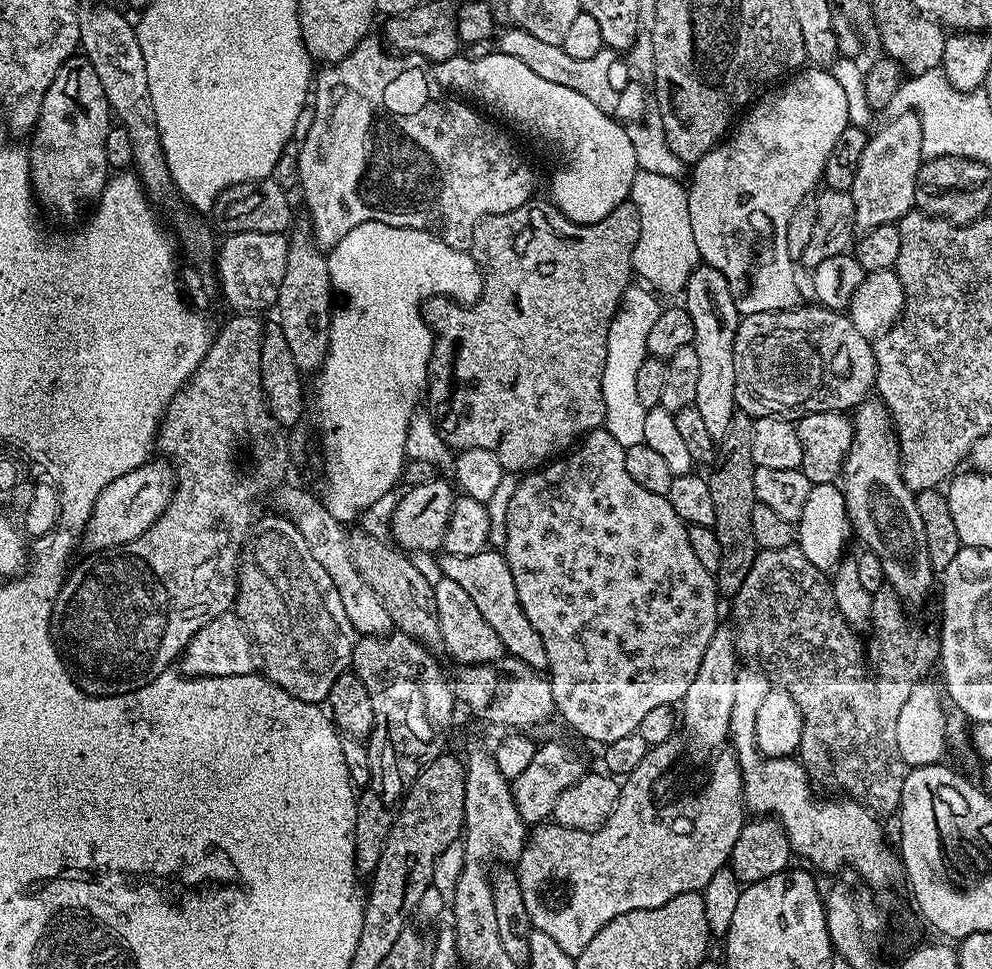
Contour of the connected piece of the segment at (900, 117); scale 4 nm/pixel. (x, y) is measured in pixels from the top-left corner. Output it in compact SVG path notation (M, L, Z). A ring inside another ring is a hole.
M898 112L892 121L869 135L866 150L858 162L851 193L854 198L854 218L860 230L896 224L913 211L916 202L916 179L924 151L922 150L922 122L915 112Z

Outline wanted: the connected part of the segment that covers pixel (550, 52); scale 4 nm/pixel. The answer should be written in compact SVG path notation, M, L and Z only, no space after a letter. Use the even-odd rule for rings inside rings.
M515 26L507 27L501 27L494 36L495 47L502 54L510 54L510 58L518 58L518 62L530 66L534 74L539 74L550 82L569 87L570 90L585 95L603 113L621 122L641 121L645 117L643 115L646 108L644 92L640 85L630 84L632 74L619 51L604 47L591 58L573 58L564 50L563 45L551 44L544 38L534 38L534 34Z

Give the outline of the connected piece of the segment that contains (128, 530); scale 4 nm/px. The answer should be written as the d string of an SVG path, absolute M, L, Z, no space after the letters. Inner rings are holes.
M149 459L147 464L130 470L130 474L122 474L122 478L114 478L114 482L98 494L98 502L94 502L94 510L88 517L82 537L83 547L88 547L89 553L104 552L108 548L134 542L134 538L146 534L146 530L158 522L176 492L176 474L167 459L156 459Z

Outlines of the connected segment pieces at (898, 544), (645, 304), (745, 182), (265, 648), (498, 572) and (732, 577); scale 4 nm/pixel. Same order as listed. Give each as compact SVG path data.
M869 398L856 405L850 419L852 442L844 459L842 491L851 531L867 551L878 554L887 587L909 605L920 604L932 588L934 569L926 550L916 493L908 489L900 473L900 449L888 407L879 398Z
M629 286L620 299L614 318L608 327L606 338L606 366L602 370L602 402L604 403L604 422L602 427L610 433L625 449L644 443L644 426L648 409L642 406L637 393L637 375L642 362L648 359L646 338L650 326L658 319L662 307L657 293L647 287Z
M812 66L809 69L809 72L801 71L796 74L801 76L793 75L788 78L793 80L785 79L776 86L781 88L773 87L769 96L761 95L743 113L744 121L741 124L739 121L731 135L709 150L690 172L692 184L689 183L687 189L694 243L698 246L701 261L714 266L714 270L726 278L734 294L734 306L741 317L755 312L795 308L801 303L800 288L792 273L794 262L786 250L786 226L790 226L794 210L798 210L798 206L817 191L816 183L821 183L826 158L830 158L834 141L842 130L850 127L841 83L823 67Z
M273 515L257 519L248 533L244 551L240 553L240 577L234 611L258 649L263 675L286 690L286 694L302 702L323 705L330 694L330 686L338 682L343 672L351 669L352 651L358 633L342 606L337 587L311 554L299 525L285 515Z
M485 550L469 556L444 552L440 558L439 575L450 578L450 582L458 582L458 586L462 586L466 594L470 594L470 599L473 600L474 606L478 606L482 618L486 618L494 634L498 634L505 653L518 658L535 672L543 673L548 667L546 646L542 646L542 634L538 634L538 630L530 626L530 618L526 618L522 610L522 602L518 602L514 574L510 574L510 566L506 562L503 551Z
M739 410L730 418L730 430L719 440L716 446L716 459L707 473L710 494L714 497L714 535L720 547L720 565L714 568L716 591L721 597L734 598L754 566L758 547L754 538L751 518L754 506L758 503L754 494L754 470L757 468L752 460L754 439L754 419Z

